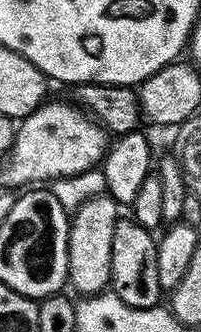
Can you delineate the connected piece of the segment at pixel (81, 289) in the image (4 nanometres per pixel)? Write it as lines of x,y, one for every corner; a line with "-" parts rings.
100,195
91,198
87,198
86,201
78,206
77,209
72,210
71,220
69,223
69,280
68,284
73,285
72,292
77,295
96,295
99,293
104,293
106,290
110,288
111,285
111,238
115,235
115,227
117,226
117,222
119,220
119,214
117,214
117,209
119,209
118,202
114,201
108,195

